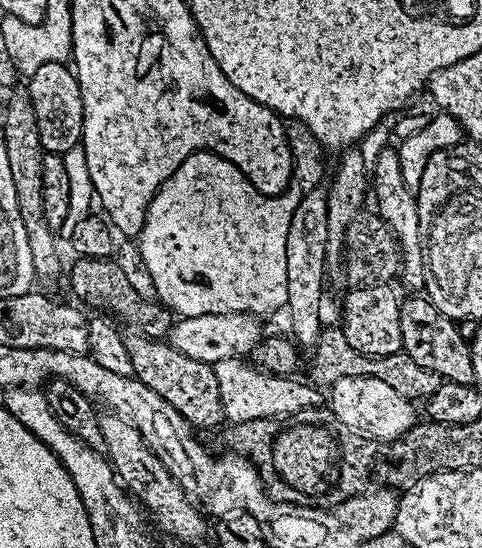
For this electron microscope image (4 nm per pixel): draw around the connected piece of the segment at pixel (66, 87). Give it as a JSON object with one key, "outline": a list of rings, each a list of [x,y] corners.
{"outline":[[[43,62],[39,70],[28,73],[27,95],[35,110],[39,142],[49,154],[64,154],[78,147],[83,134],[83,94],[79,90],[77,73],[65,62]]]}

